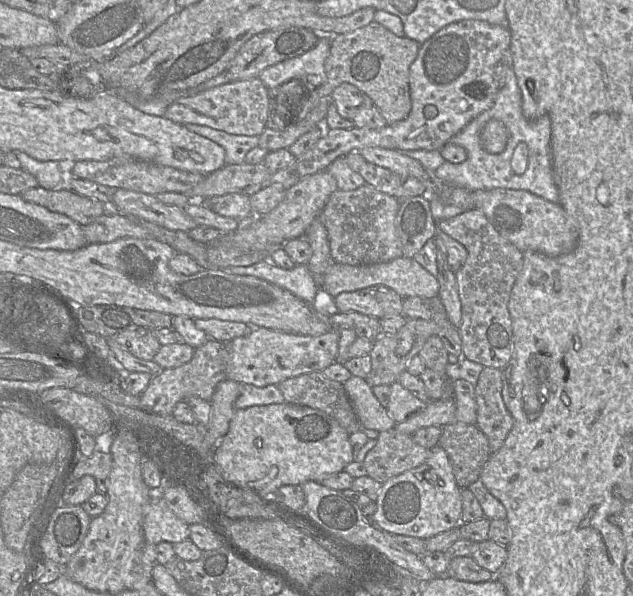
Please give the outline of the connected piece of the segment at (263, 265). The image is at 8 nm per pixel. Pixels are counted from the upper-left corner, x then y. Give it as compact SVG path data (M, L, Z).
M269 255L266 257L265 260L261 260L258 263L249 266L229 267L225 270L228 270L229 272L234 274L252 275L260 279L266 280L274 285L290 291L296 297L309 305L313 305L314 298L319 289L307 265L295 265L292 269L283 269L276 266Z

